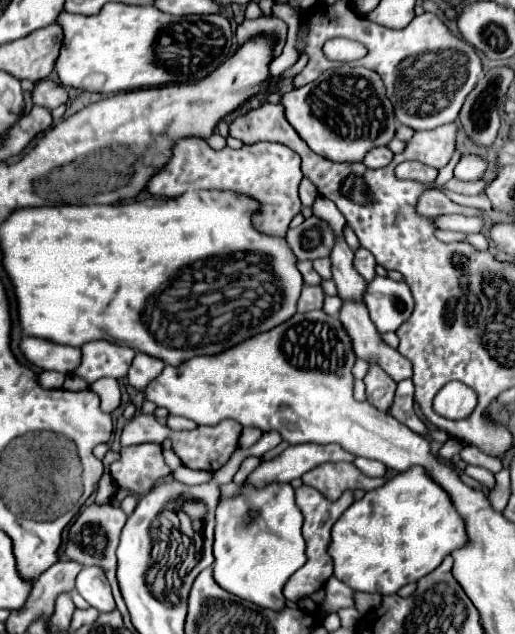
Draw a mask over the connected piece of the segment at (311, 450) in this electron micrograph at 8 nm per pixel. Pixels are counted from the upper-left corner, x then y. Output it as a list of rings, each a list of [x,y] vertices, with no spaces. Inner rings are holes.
[[[303,443],[303,445],[289,445],[279,457],[271,461],[263,461],[257,471],[253,471],[247,479],[247,483],[255,483],[255,487],[263,487],[271,481],[289,483],[291,479],[301,477],[303,473],[311,471],[313,467],[329,461],[353,461],[355,457],[347,453],[337,443],[331,445],[315,445],[315,443]]]

